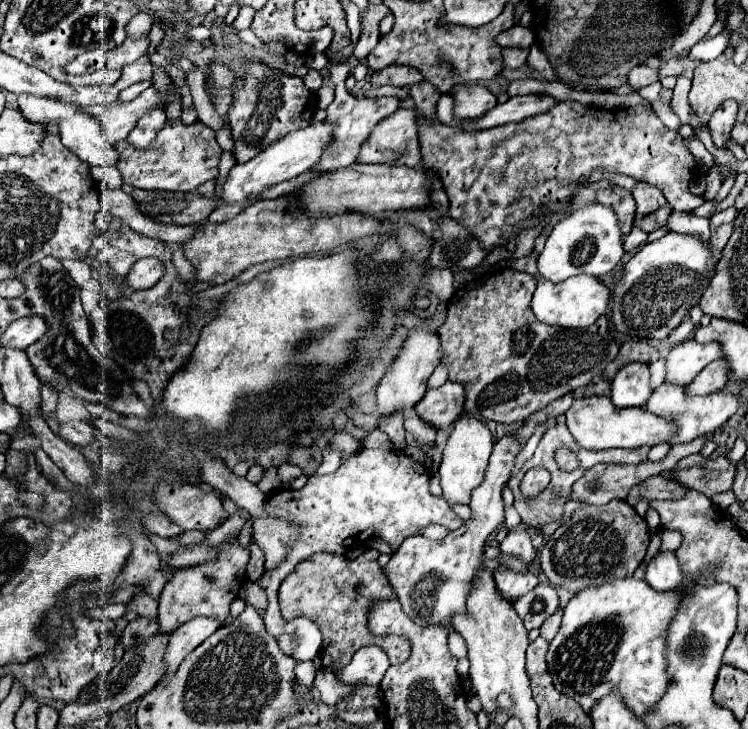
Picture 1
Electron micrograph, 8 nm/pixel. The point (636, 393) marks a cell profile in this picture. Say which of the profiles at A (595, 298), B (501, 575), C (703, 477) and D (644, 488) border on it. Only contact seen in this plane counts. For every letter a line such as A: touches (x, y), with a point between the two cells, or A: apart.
A: apart
B: apart
C: apart
D: apart

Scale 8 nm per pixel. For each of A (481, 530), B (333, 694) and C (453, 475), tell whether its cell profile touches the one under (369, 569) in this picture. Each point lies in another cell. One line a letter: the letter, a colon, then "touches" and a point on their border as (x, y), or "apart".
A: touches (390, 583)
B: touches (328, 671)
C: apart

